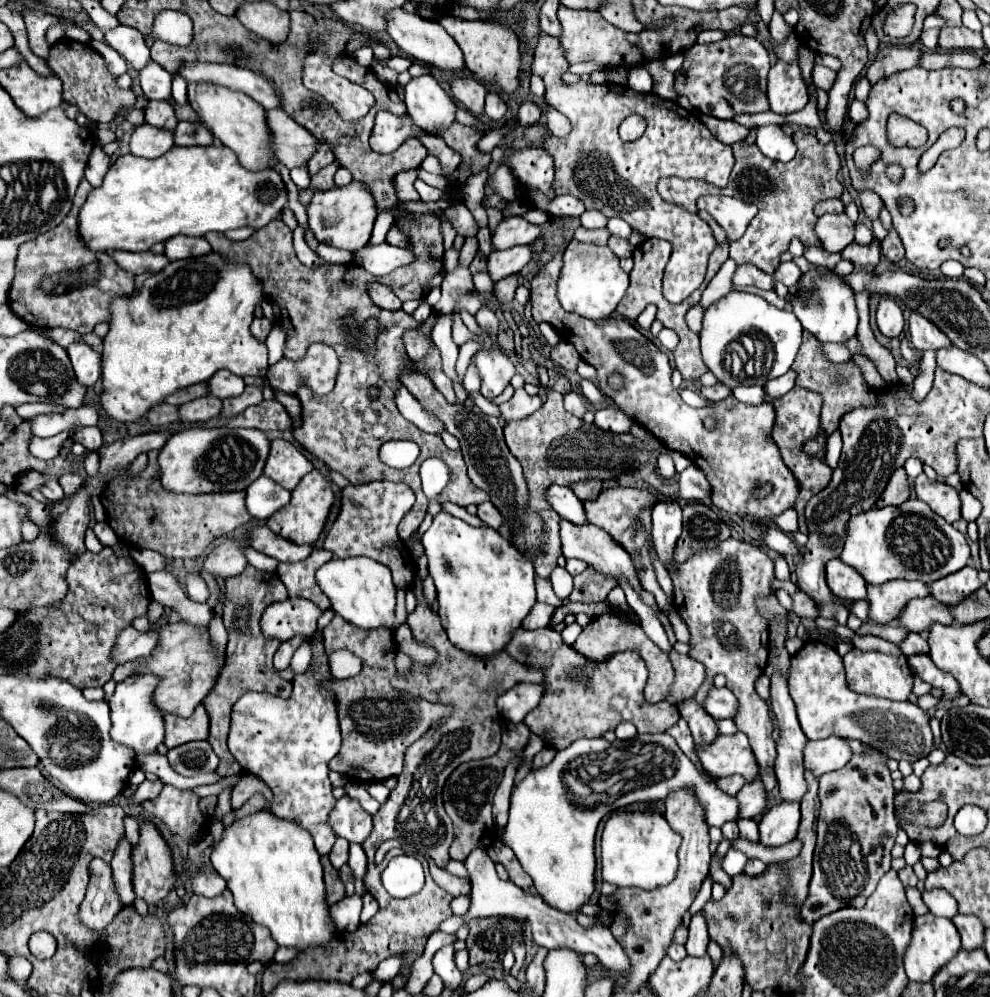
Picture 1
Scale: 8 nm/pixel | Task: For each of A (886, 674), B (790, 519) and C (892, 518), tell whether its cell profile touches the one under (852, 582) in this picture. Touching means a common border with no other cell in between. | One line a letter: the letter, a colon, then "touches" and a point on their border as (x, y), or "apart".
A: apart
B: apart
C: touches (855, 570)

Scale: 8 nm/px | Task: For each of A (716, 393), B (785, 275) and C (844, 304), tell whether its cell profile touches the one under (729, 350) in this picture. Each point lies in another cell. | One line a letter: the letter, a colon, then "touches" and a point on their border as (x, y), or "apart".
A: touches (724, 384)
B: apart
C: touches (797, 318)

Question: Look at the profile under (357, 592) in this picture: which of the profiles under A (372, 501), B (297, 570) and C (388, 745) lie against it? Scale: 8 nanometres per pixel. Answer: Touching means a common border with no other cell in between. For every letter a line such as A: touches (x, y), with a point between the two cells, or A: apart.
A: touches (374, 561)
B: touches (319, 585)
C: touches (361, 627)

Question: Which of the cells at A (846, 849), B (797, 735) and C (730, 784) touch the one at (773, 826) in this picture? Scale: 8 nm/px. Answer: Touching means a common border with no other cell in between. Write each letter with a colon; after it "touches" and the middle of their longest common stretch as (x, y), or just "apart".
A: apart
B: touches (791, 802)
C: apart

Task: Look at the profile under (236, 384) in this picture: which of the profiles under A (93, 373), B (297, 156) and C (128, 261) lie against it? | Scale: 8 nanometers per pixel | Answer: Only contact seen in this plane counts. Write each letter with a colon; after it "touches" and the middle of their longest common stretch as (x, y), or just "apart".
A: apart
B: apart
C: apart

